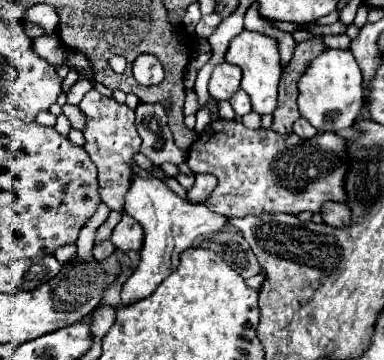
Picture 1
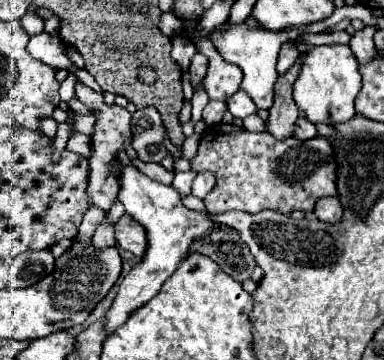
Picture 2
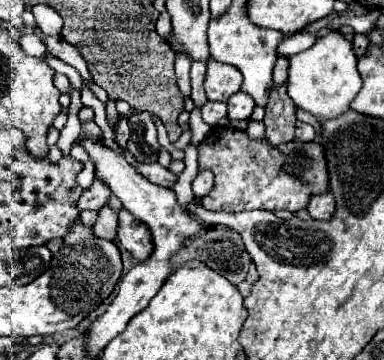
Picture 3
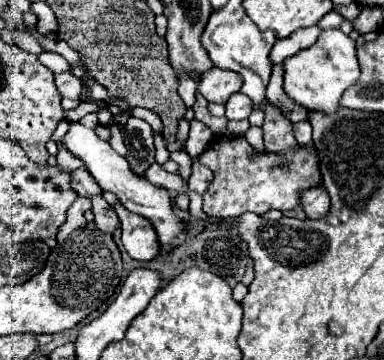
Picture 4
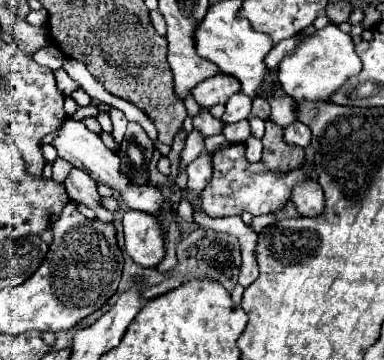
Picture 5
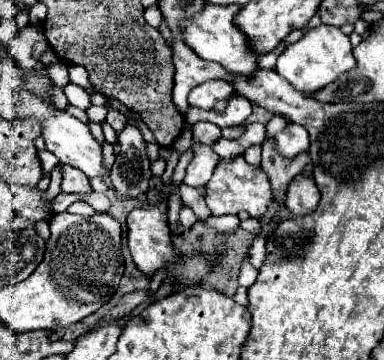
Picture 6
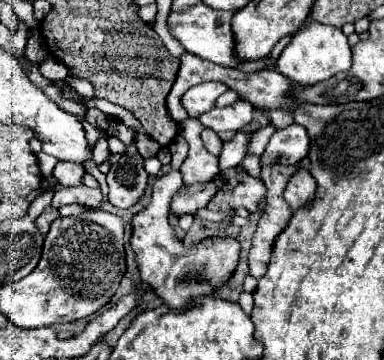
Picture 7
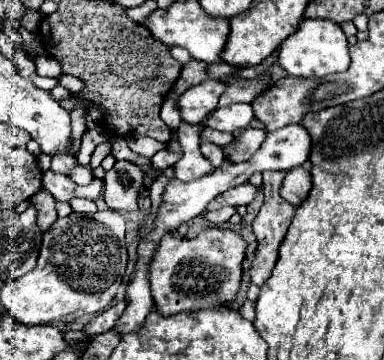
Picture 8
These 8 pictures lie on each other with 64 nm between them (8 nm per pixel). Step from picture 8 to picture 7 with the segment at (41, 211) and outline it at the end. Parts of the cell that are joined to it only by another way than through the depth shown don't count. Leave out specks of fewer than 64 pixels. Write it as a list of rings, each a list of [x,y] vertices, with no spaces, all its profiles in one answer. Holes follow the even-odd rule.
[[[54,208],[44,210],[44,212],[36,218],[36,228],[46,236],[46,234],[48,234],[48,230],[50,230],[50,222],[52,222],[56,216],[58,216],[58,210],[54,210]]]

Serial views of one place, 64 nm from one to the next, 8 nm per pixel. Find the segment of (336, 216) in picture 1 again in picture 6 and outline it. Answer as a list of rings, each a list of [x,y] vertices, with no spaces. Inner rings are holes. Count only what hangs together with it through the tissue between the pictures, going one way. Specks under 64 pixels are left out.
[[[298,174],[286,190],[286,206],[294,216],[312,214],[320,204],[320,190],[312,176]]]

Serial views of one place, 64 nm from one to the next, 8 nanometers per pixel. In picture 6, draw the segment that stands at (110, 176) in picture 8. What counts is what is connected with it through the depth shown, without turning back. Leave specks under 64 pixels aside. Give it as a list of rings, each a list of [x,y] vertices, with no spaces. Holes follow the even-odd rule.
[[[126,126],[118,136],[122,148],[112,166],[112,186],[124,198],[142,196],[152,178],[146,140],[136,126]]]

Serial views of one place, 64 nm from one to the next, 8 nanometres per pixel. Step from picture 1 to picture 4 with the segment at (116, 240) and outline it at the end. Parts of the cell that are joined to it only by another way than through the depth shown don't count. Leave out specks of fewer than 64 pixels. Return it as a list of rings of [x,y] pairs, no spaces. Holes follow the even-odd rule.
[[[122,204],[114,206],[118,218],[120,218],[120,228],[122,228],[122,244],[126,252],[134,260],[152,260],[158,256],[158,238],[152,228],[152,224],[132,212],[128,212]]]

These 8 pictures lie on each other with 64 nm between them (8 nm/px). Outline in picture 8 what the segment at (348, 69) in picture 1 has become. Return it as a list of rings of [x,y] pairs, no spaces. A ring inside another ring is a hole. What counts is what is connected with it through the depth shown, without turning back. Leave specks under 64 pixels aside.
[[[306,18],[300,28],[282,42],[278,62],[288,76],[296,78],[324,78],[334,72],[346,72],[350,66],[346,34],[338,24]]]

